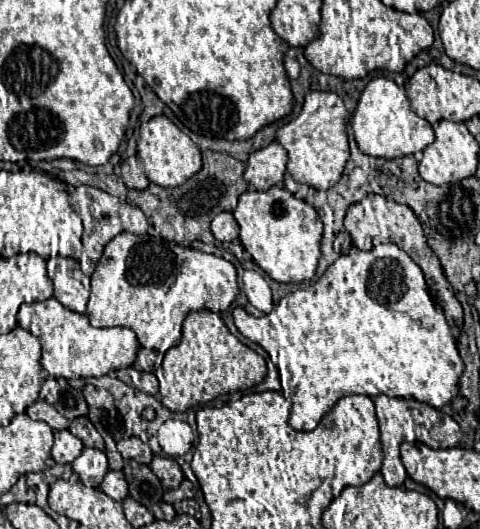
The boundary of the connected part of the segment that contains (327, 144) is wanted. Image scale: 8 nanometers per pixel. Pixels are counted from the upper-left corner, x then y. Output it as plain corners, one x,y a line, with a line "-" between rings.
316,90
306,94
300,116
276,132
276,140
288,152
288,172
296,182
308,184
318,190
328,190
340,180
342,170
350,158
346,116
346,106
338,94

